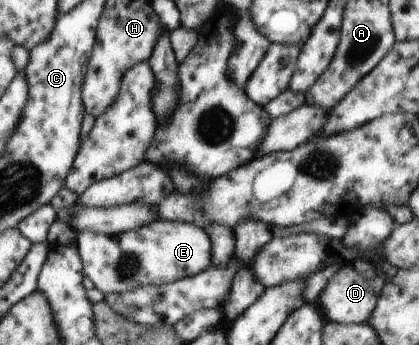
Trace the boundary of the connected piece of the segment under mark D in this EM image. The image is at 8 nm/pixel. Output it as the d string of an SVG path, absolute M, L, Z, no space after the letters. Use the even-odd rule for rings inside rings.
M369 261L360 262L358 265L344 264L329 278L327 286L319 296L318 306L326 320L352 325L369 323L383 286L385 281Z

